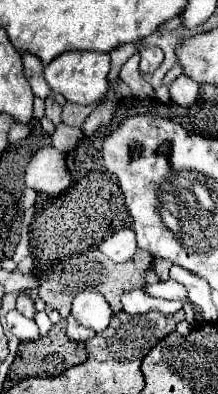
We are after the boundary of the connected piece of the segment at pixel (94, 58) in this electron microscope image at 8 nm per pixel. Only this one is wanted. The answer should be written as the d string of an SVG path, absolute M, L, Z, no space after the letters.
M65 52L57 56L49 66L45 66L45 80L51 90L61 94L67 102L75 104L91 104L105 96L109 90L107 74L111 70L111 58L103 52Z

